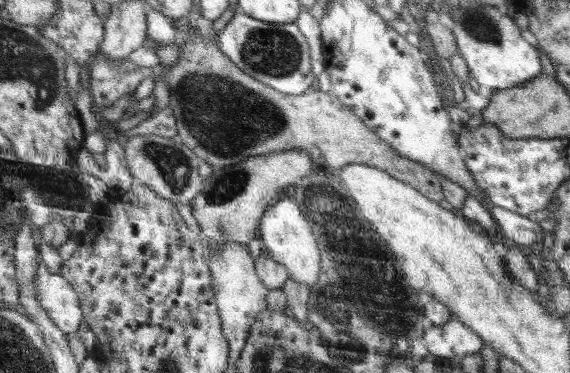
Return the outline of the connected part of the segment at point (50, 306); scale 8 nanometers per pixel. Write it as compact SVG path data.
M42 262L37 275L39 302L65 333L79 332L83 325L83 301L79 291L62 274L49 271Z

